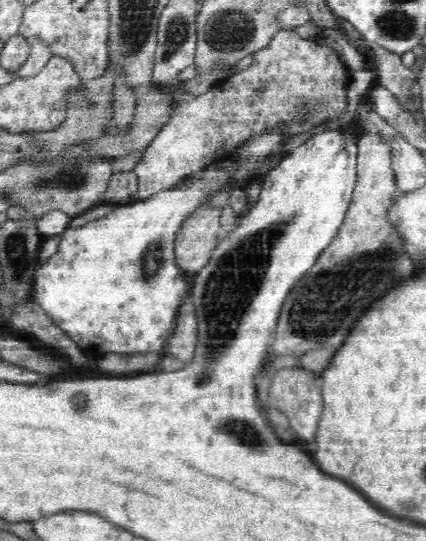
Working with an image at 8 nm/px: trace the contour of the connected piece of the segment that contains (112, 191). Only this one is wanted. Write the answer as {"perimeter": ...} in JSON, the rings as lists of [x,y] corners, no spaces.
{"perimeter":[[[134,171],[111,175],[106,190],[102,192],[97,205],[111,204],[119,206],[120,204],[131,204],[145,200],[137,196],[138,189],[139,178],[134,174]]]}

